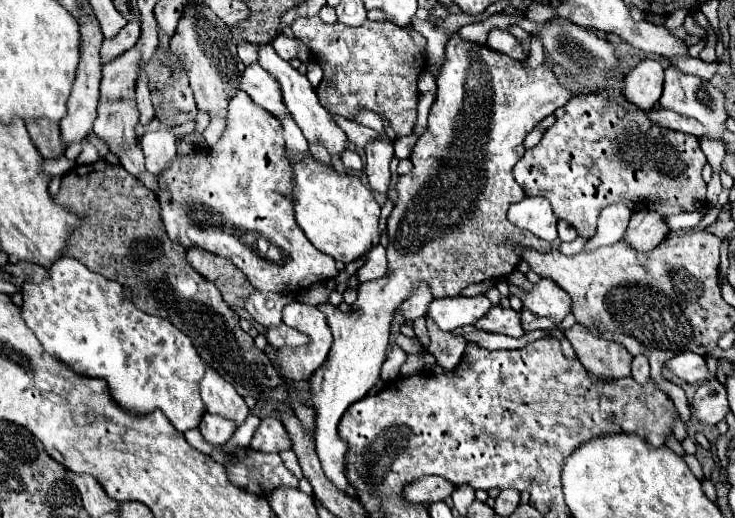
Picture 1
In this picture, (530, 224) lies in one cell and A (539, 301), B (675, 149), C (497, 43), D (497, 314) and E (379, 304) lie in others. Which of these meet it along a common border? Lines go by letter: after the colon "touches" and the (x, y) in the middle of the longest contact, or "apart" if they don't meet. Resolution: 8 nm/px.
A: apart
B: touches (549, 202)
C: apart
D: apart
E: touches (523, 228)

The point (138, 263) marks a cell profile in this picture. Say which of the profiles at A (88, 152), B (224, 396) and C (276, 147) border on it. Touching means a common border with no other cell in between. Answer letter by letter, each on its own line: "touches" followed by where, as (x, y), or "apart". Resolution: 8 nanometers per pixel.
A: touches (89, 164)
B: touches (226, 380)
C: touches (164, 226)

